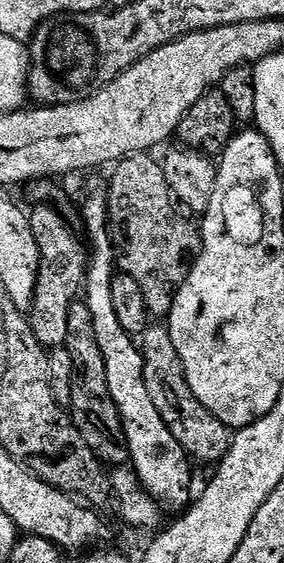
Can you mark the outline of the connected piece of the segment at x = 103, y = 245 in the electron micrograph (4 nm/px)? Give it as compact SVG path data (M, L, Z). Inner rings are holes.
M102 179L88 184L84 205L80 212L84 215L84 228L92 243L92 252L87 253L87 275L83 291L87 294L86 303L90 318L94 318L94 338L98 338L98 350L102 350L106 362L106 386L110 386L110 398L118 406L122 426L128 443L130 467L140 480L140 484L150 493L161 509L180 508L184 510L194 499L192 492L193 461L188 451L170 434L170 426L162 422L162 414L154 406L154 401L146 387L146 366L140 345L122 325L114 310L114 298L110 294L113 278L118 274L116 248L112 245L112 229L108 223L108 186Z

